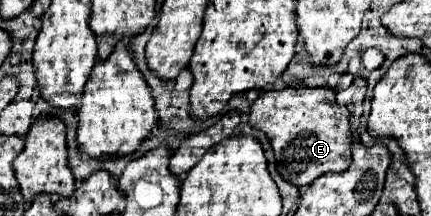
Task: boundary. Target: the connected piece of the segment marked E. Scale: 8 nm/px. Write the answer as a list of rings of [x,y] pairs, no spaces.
[[[306,87],[302,93],[298,89],[284,89],[284,91],[264,91],[252,105],[250,109],[250,125],[264,131],[266,137],[270,139],[270,145],[274,149],[276,163],[280,165],[278,171],[280,175],[302,189],[304,185],[310,185],[314,179],[318,179],[324,173],[340,173],[348,169],[350,163],[350,125],[348,125],[350,113],[346,107],[334,103],[334,89],[320,87],[320,89],[310,89]]]

